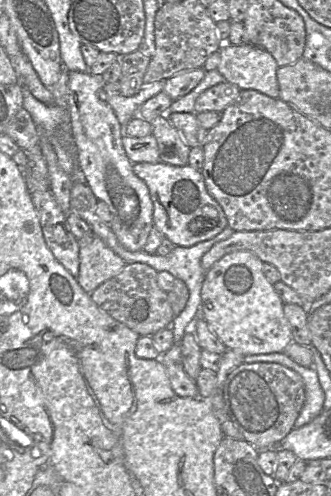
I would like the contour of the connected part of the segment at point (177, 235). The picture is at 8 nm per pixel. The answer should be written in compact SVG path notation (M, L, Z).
M163 162L134 163L133 171L149 188L153 203L153 225L175 246L191 247L197 243L209 240L219 234L223 221L204 216L202 208L206 205L222 208L208 193L200 170L189 164L173 166Z

